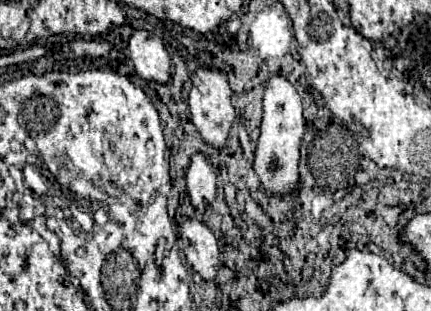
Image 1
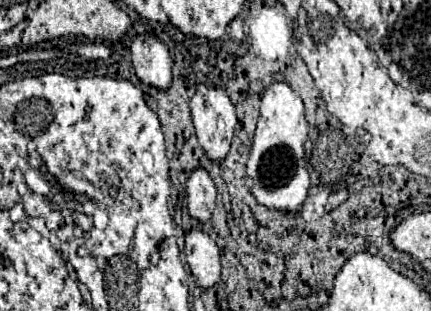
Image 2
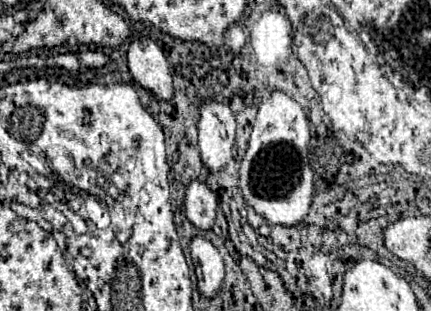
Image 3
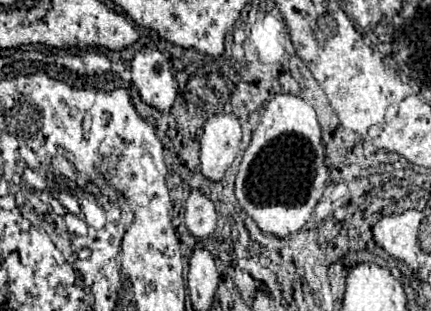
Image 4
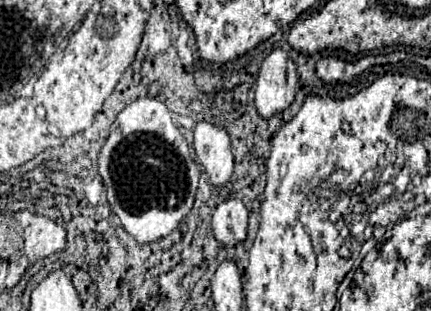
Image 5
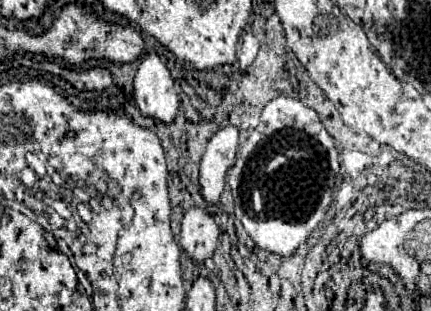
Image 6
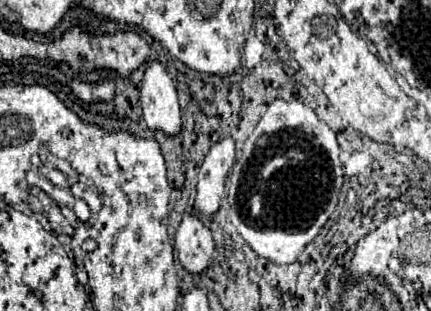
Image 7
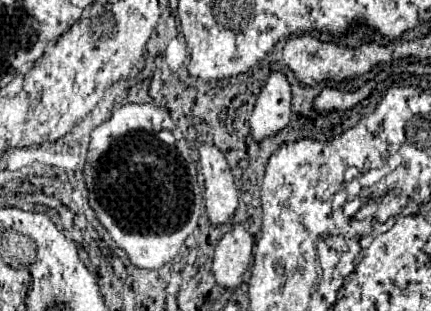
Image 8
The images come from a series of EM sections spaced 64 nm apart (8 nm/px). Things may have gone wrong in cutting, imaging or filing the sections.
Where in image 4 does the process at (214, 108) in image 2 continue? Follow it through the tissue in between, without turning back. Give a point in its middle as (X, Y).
(219, 144)

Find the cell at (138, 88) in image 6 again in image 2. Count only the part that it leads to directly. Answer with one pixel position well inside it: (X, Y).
(152, 64)

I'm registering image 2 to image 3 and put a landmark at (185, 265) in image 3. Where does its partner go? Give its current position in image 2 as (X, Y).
(181, 267)

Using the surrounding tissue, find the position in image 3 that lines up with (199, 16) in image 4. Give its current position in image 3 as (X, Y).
(198, 15)

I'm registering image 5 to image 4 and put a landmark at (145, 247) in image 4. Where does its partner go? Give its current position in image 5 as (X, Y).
(285, 247)

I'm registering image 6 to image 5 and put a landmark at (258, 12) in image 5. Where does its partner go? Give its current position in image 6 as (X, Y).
(170, 12)

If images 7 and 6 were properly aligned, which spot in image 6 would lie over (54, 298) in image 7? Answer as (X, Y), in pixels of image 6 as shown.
(54, 301)

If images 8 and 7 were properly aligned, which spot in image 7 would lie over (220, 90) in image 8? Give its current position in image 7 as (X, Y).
(212, 92)

